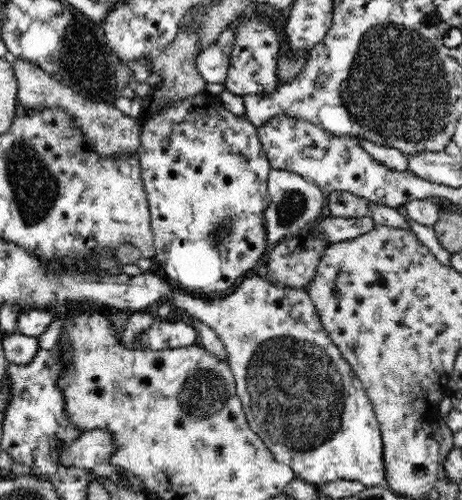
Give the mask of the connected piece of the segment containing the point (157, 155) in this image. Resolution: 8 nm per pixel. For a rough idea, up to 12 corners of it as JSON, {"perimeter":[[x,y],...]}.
{"perimeter":[[200,93],[144,117],[156,261],[198,297],[262,259],[258,127]]}

